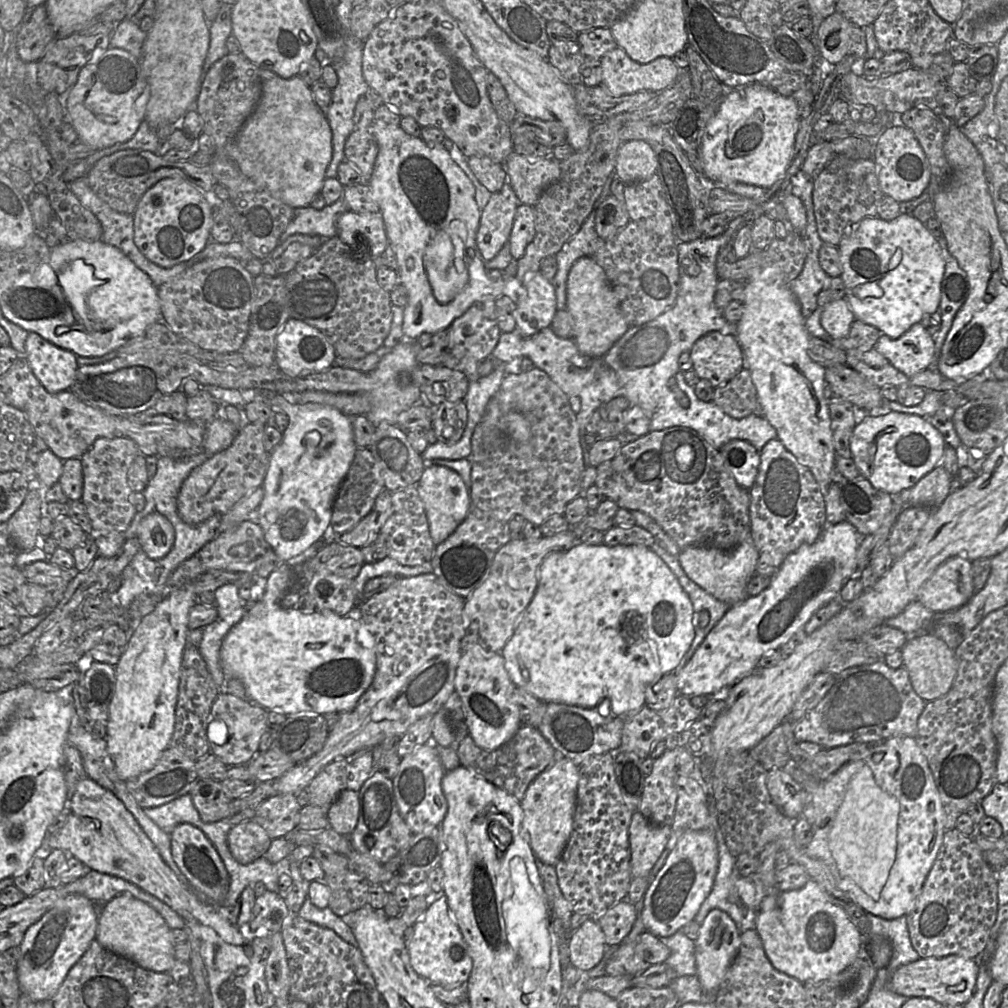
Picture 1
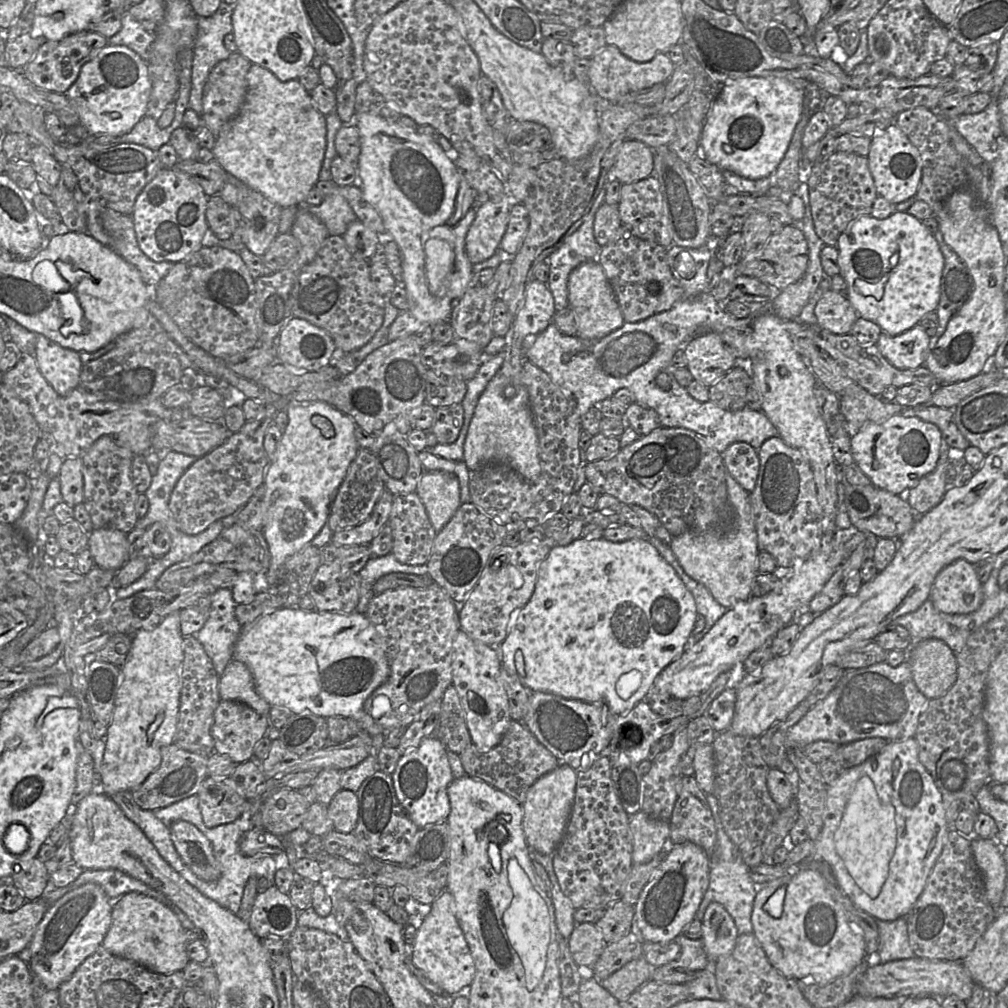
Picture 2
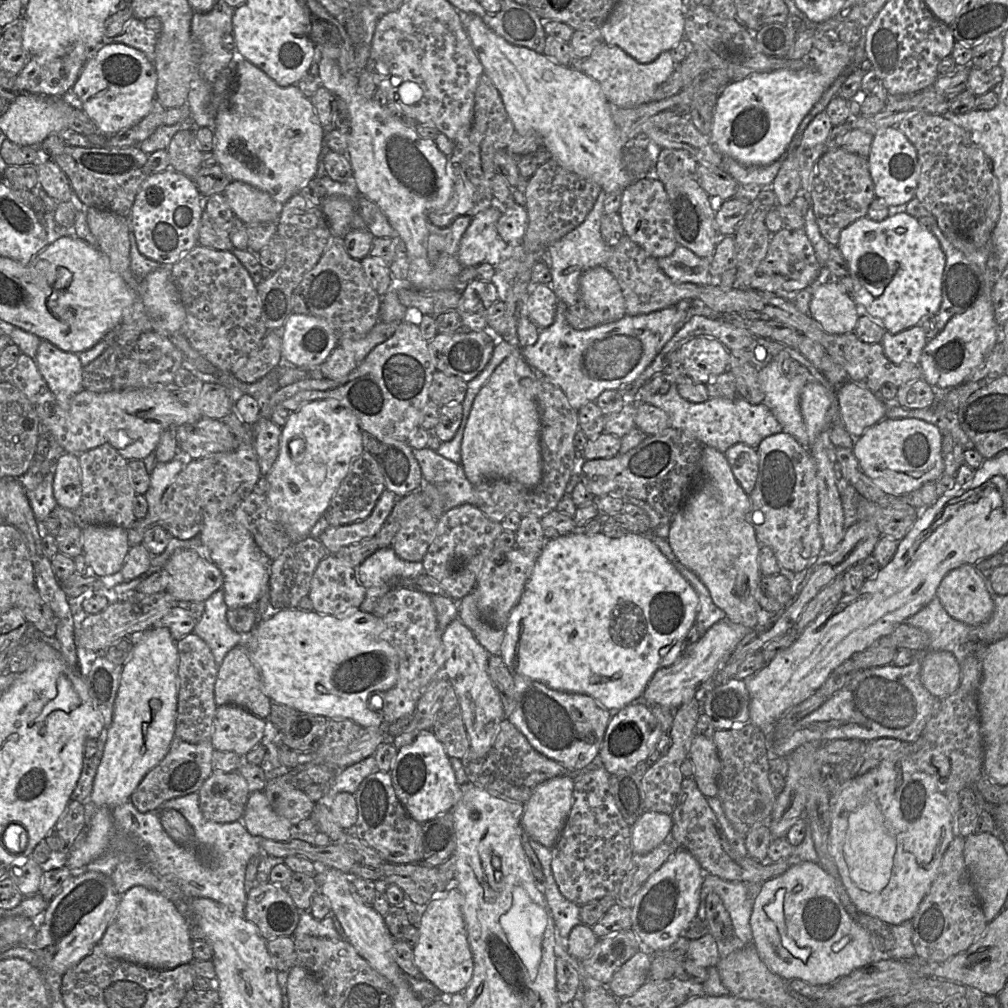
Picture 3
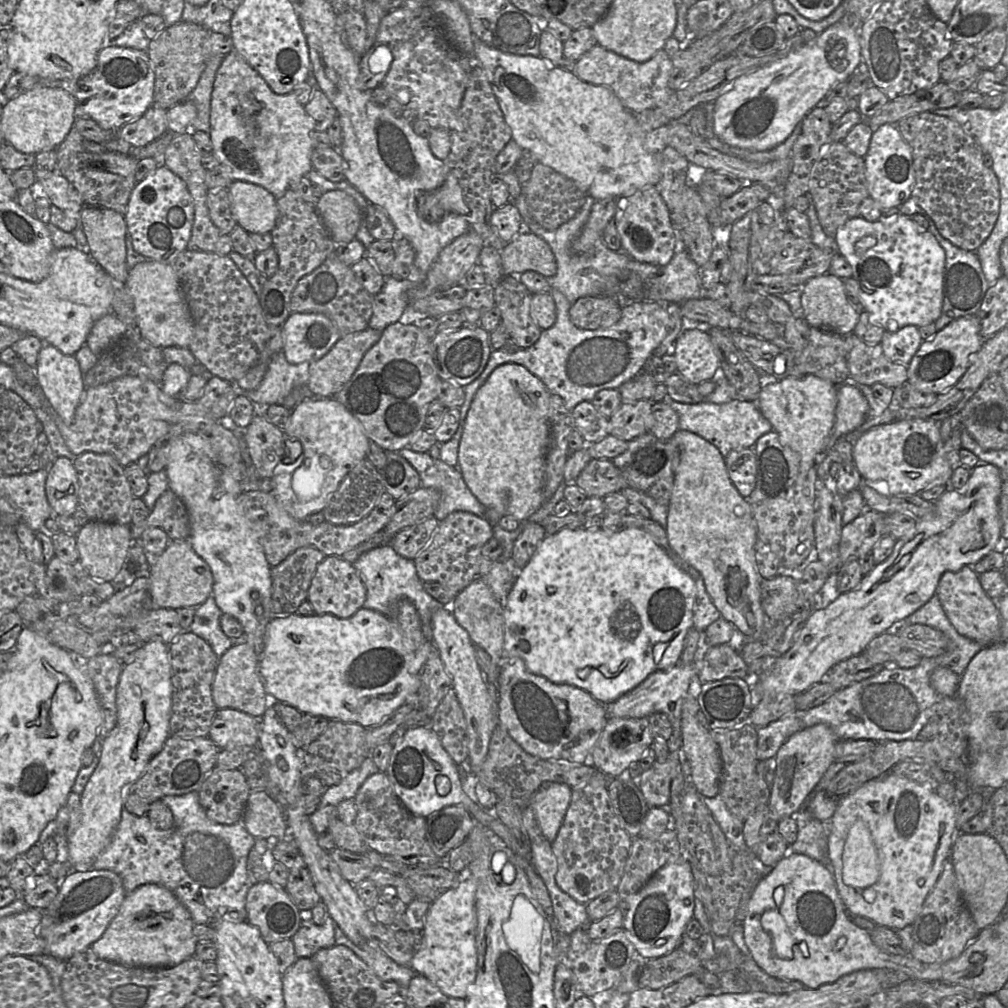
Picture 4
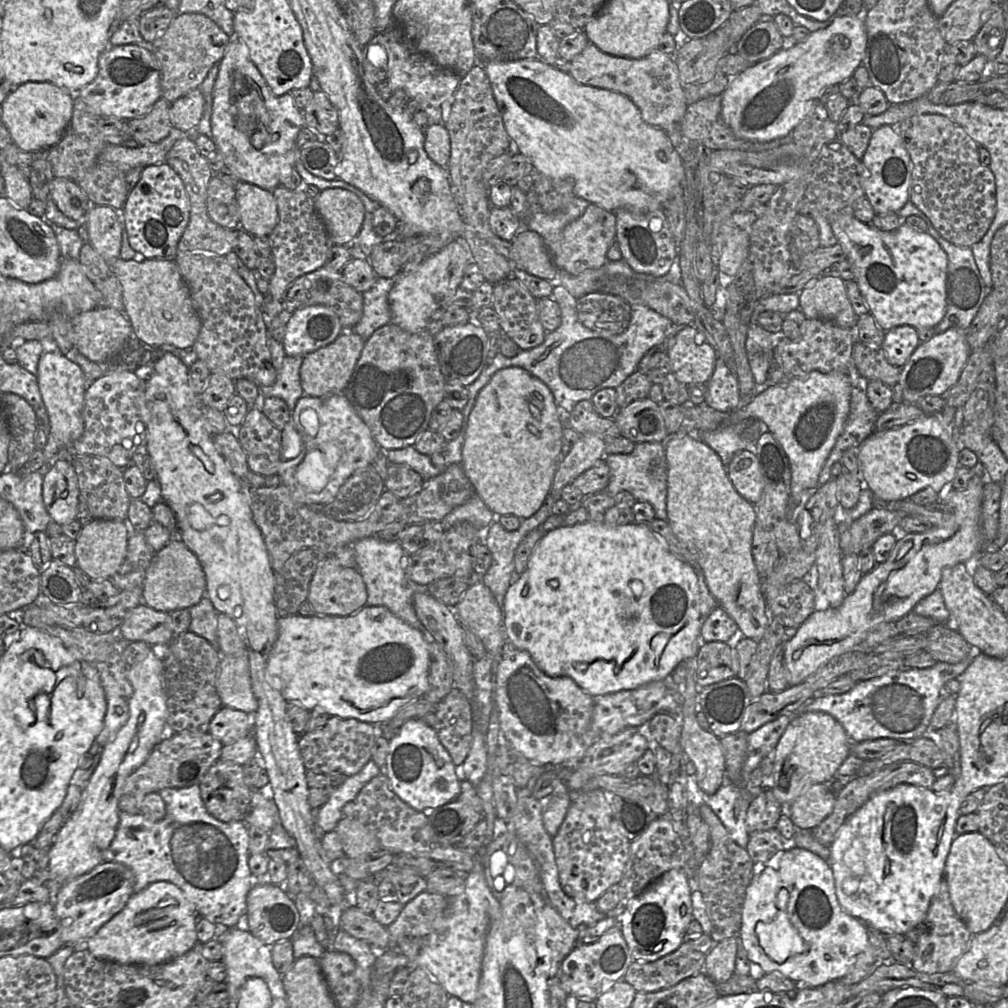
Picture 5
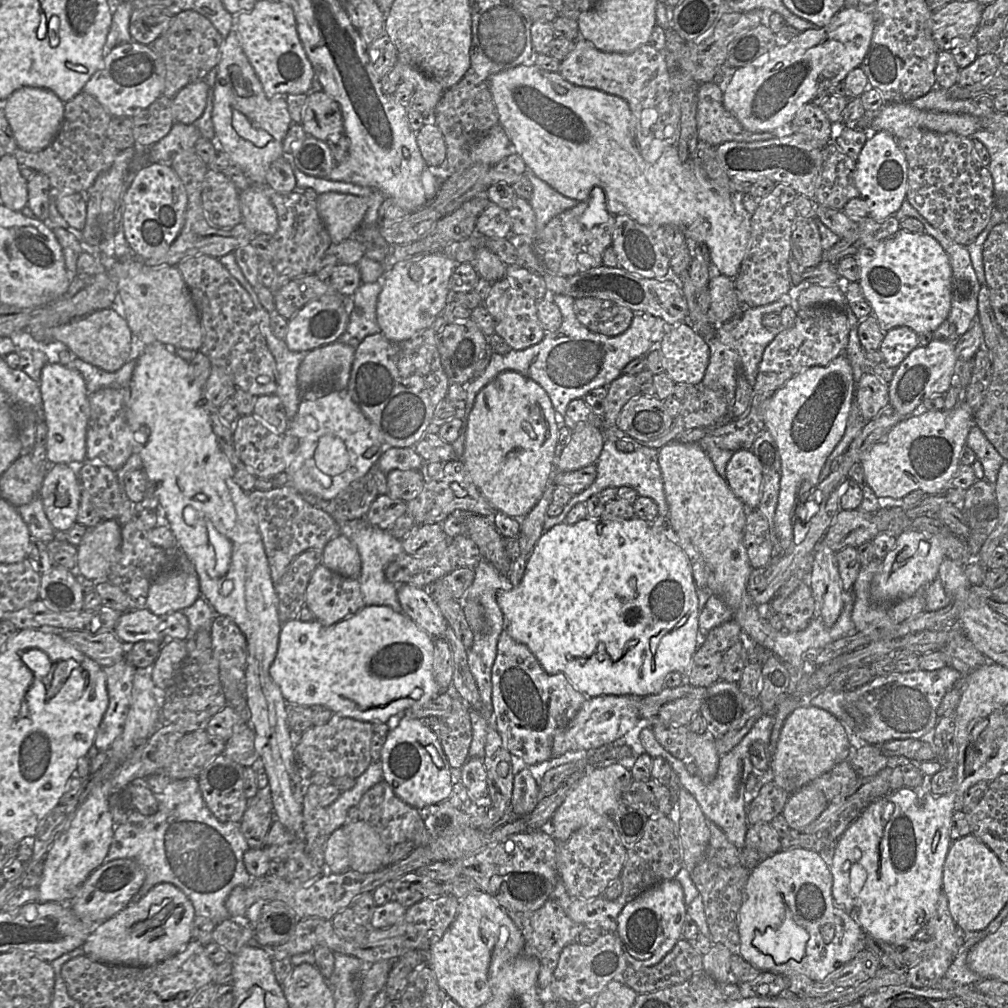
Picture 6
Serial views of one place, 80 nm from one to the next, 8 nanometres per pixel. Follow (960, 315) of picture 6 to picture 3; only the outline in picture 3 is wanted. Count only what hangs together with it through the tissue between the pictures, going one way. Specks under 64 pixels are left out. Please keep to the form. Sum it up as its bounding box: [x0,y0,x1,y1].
[905,197,981,331]

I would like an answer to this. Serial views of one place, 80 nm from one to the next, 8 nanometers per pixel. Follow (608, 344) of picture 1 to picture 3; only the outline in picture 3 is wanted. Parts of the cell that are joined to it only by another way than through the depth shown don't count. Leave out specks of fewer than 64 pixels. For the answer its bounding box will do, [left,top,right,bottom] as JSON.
[579,266,626,325]

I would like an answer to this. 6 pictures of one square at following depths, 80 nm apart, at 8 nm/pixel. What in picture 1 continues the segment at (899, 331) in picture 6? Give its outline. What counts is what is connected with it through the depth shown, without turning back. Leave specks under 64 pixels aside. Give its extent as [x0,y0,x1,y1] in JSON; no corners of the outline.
[874,323,934,377]

